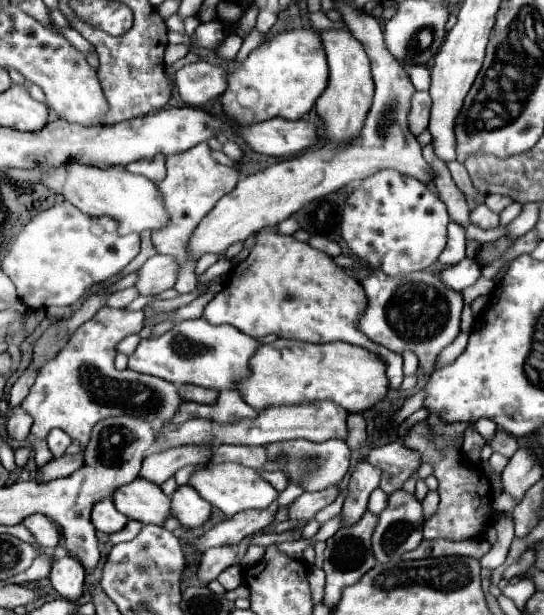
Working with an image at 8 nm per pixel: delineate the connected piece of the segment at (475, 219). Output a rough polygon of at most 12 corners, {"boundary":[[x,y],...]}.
{"boundary":[[486,205],[470,213],[470,223],[480,229],[498,225],[498,215]]}

